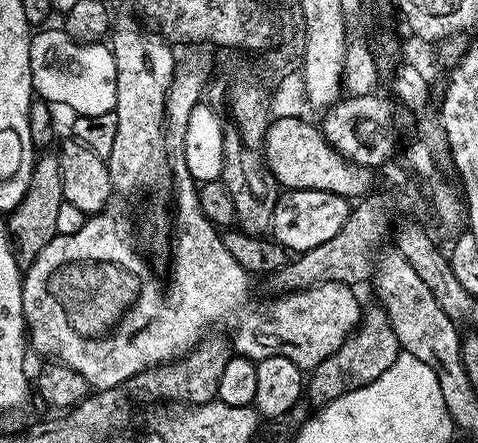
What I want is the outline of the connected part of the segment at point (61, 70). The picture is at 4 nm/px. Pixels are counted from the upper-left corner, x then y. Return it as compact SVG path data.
M59 27L47 28L40 30L45 32L37 31L30 42L30 70L35 95L52 106L61 104L62 107L69 108L76 116L113 111L116 107L116 63L111 47L104 42L78 44Z

